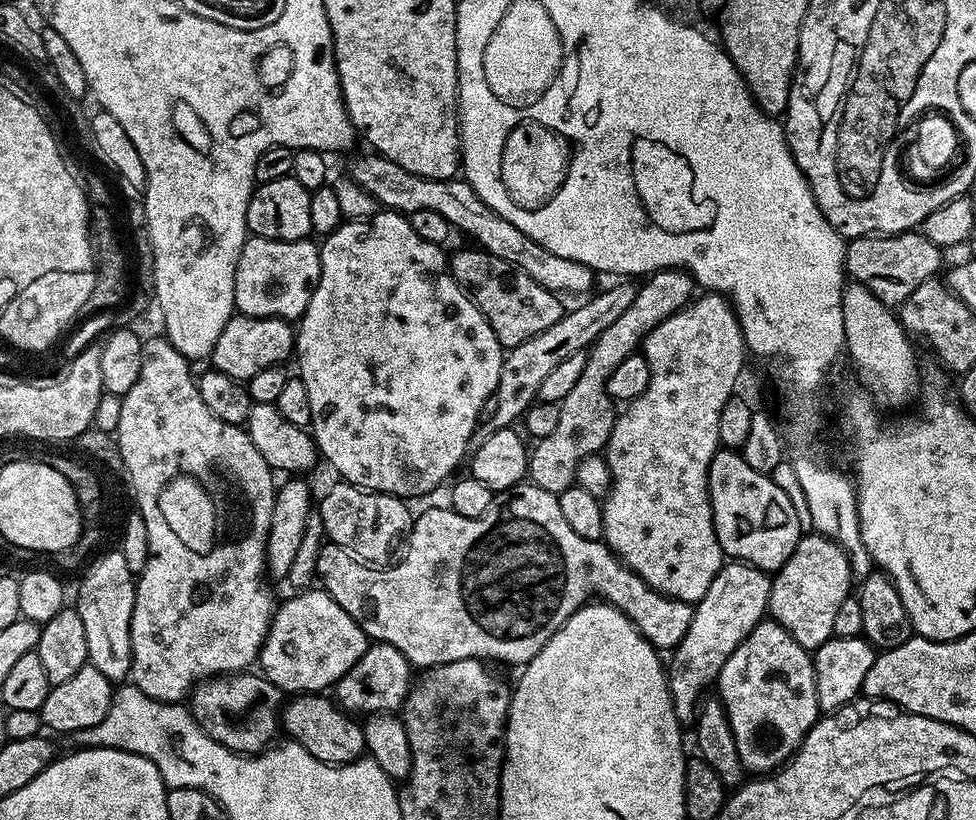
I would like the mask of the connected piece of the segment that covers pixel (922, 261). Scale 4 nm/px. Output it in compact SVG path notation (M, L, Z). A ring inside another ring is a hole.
M920 230L899 232L893 236L881 236L879 234L857 236L847 241L844 250L844 266L847 275L853 281L870 289L883 304L898 306L903 300L910 298L910 294L914 294L917 286L922 286L922 282L933 279L939 273L936 271L940 268L940 255L942 255L940 245L930 242L930 238L926 238L923 231Z

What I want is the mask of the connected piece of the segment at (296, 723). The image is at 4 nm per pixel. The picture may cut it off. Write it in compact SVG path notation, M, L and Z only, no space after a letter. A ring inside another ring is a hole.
M296 694L283 705L282 728L295 743L327 764L349 764L365 755L364 730L328 694Z

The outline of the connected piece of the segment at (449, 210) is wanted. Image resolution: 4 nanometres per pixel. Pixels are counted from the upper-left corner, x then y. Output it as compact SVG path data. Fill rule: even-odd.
M368 154L372 156L356 156L348 164L347 175L358 186L362 186L373 196L377 205L393 212L410 214L414 210L434 210L446 218L446 222L451 224L457 233L465 232L468 236L473 236L475 243L483 248L485 252L494 254L530 274L538 286L546 286L546 290L557 294L569 292L572 296L583 297L591 293L592 279L594 273L582 262L574 262L570 258L558 258L558 254L550 254L546 246L534 242L518 226L506 222L478 194L468 181L463 178L453 178L450 180L439 180L438 178L426 178L418 174L410 174L410 170L402 170L398 162L390 162L385 156L379 154Z

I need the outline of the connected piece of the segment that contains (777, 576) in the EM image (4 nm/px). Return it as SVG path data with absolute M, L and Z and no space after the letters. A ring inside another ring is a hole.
M804 534L794 554L772 576L767 615L782 625L798 646L814 650L832 639L838 606L846 602L853 588L854 580L839 546L825 536Z

